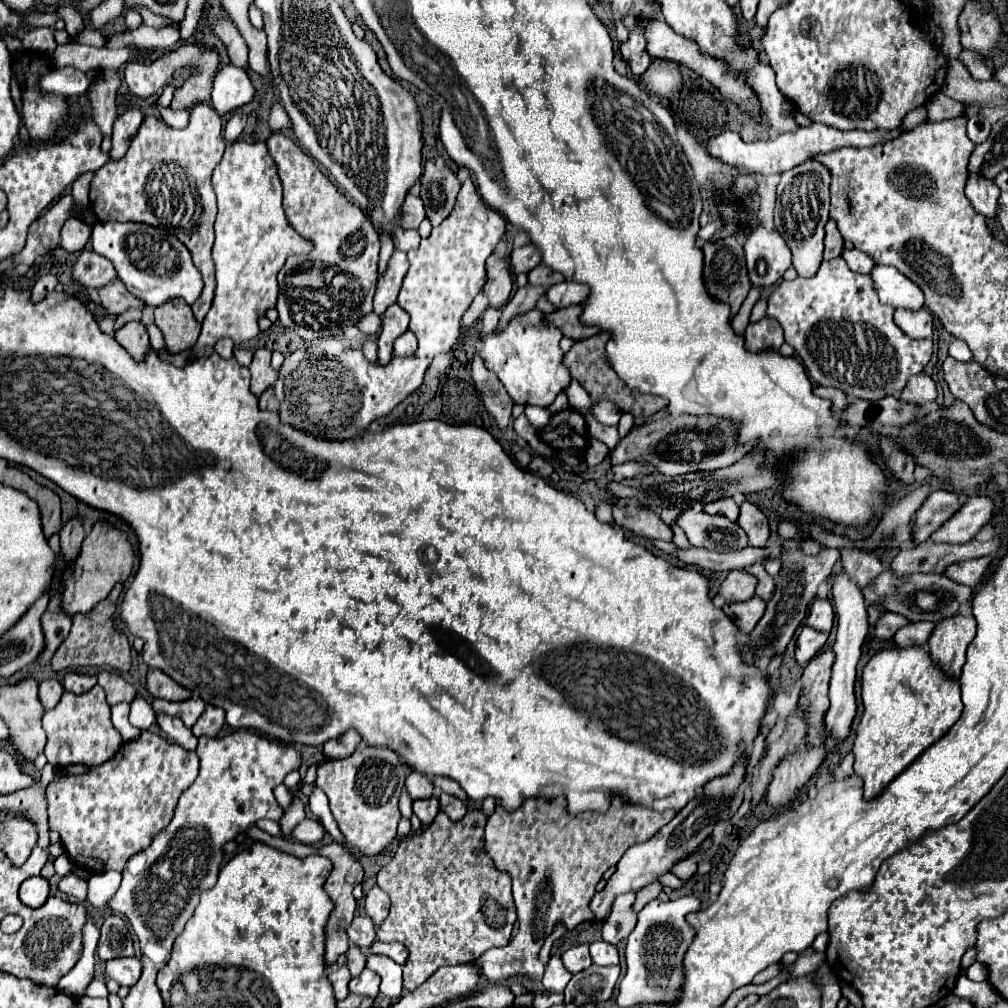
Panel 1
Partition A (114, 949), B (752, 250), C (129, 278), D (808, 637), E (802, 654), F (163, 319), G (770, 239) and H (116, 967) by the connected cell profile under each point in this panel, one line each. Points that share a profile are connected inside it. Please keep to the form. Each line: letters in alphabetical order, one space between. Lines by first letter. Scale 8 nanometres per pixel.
A
B G
C
D E
F
H

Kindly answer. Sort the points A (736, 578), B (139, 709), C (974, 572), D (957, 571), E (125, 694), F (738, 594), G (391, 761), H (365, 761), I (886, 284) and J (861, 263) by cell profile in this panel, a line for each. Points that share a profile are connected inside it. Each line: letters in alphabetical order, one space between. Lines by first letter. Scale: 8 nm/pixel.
A F
B
C D
E
G H
I
J

